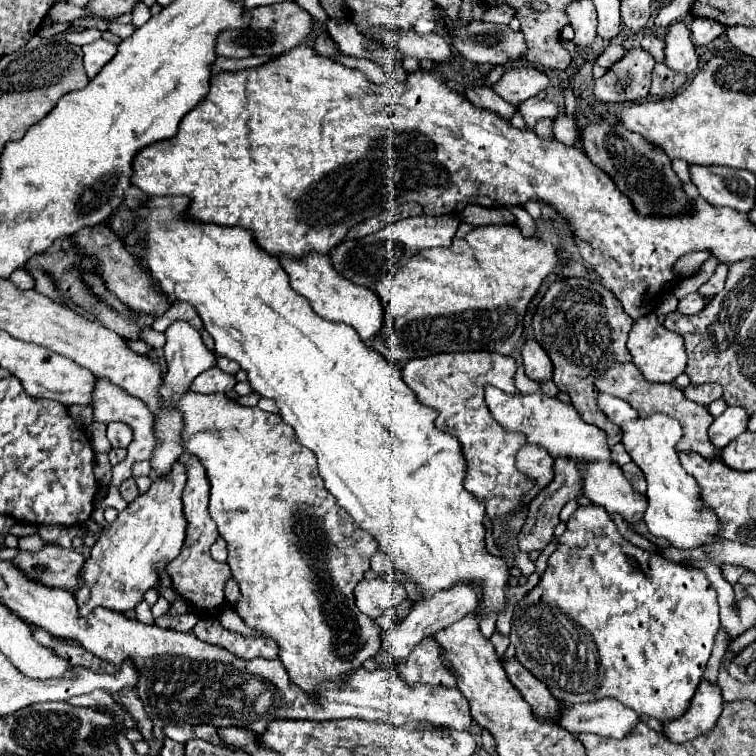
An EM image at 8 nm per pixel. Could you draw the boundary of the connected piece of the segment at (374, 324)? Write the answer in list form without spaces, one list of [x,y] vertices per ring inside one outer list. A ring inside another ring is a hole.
[[[310,252],[306,256],[302,256],[302,260],[294,260],[290,256],[278,256],[278,258],[280,258],[282,268],[290,276],[292,288],[310,300],[310,306],[318,316],[352,326],[364,342],[368,342],[382,328],[382,314],[384,312],[382,312],[382,302],[378,300],[378,296],[370,288],[362,288],[362,286],[346,280],[334,268],[330,256]]]

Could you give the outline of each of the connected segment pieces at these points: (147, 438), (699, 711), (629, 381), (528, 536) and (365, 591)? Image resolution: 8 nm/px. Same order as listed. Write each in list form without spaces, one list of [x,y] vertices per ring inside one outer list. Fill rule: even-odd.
[[[96,378],[96,384],[94,384],[94,392],[92,392],[92,408],[94,408],[94,420],[102,420],[102,423],[108,424],[110,422],[124,422],[132,428],[134,432],[134,440],[128,448],[128,454],[126,458],[119,464],[112,468],[112,479],[110,483],[110,490],[104,501],[97,502],[95,509],[92,513],[92,519],[99,524],[104,523],[104,511],[108,507],[114,507],[118,512],[125,510],[128,507],[128,503],[122,498],[119,492],[119,486],[122,482],[132,476],[132,467],[134,462],[140,462],[140,460],[148,460],[150,458],[150,452],[154,452],[154,430],[152,430],[152,424],[154,424],[154,416],[152,412],[148,410],[148,406],[136,398],[136,396],[130,396],[128,392],[122,392],[120,386],[114,386],[110,380],[106,378]]]
[[[702,680],[698,684],[696,694],[688,706],[688,710],[676,718],[662,722],[662,734],[672,742],[688,742],[694,740],[694,736],[700,736],[702,732],[708,732],[714,728],[720,712],[722,712],[722,694],[718,684],[710,684]]]
[[[628,362],[628,364],[612,364],[606,372],[602,372],[594,380],[594,386],[598,388],[598,392],[622,398],[640,416],[650,416],[650,414],[662,412],[662,414],[668,414],[668,416],[676,418],[682,424],[682,430],[684,430],[682,438],[676,444],[678,450],[682,450],[682,452],[698,452],[700,456],[706,456],[706,458],[716,458],[718,456],[718,450],[710,444],[708,434],[706,434],[706,430],[714,422],[714,418],[706,412],[706,406],[694,404],[692,400],[686,400],[678,386],[674,386],[674,384],[652,384],[652,382],[644,380],[640,370],[632,362]]]
[[[556,458],[554,462],[554,480],[530,502],[528,506],[528,518],[526,524],[522,526],[520,534],[518,534],[518,548],[524,552],[532,552],[532,550],[544,550],[554,534],[554,528],[558,526],[558,514],[564,508],[566,502],[574,500],[576,496],[582,494],[582,476],[580,476],[580,468],[578,462],[572,458]]]
[[[376,578],[376,580],[360,580],[354,588],[356,606],[362,614],[370,618],[382,616],[388,608],[396,608],[406,600],[406,590],[398,580]]]

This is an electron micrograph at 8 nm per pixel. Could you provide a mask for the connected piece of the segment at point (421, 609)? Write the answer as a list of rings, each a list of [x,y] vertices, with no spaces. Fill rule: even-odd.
[[[456,584],[456,586],[448,588],[448,590],[436,592],[430,598],[420,598],[420,600],[416,600],[412,604],[410,614],[400,624],[396,624],[390,632],[382,632],[382,650],[379,650],[376,657],[396,658],[398,662],[402,662],[422,638],[428,638],[430,634],[446,628],[450,622],[460,620],[462,616],[470,614],[470,610],[474,612],[476,608],[478,608],[478,594],[470,584]]]

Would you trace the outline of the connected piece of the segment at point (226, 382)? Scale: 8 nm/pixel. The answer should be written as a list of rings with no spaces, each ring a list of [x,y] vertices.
[[[214,366],[214,368],[202,372],[200,376],[196,376],[190,390],[198,392],[198,394],[216,394],[216,392],[230,394],[234,390],[234,384],[236,384],[236,380],[232,374],[226,374],[218,366]]]

